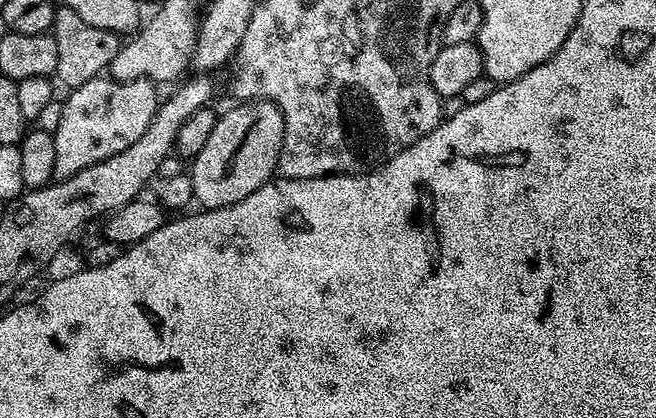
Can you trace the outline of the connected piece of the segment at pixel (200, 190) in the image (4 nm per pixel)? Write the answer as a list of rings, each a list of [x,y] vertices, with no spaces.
[[[253,100],[251,102],[240,102],[237,108],[229,110],[225,116],[217,119],[214,131],[206,141],[206,146],[198,150],[198,154],[191,157],[190,175],[192,177],[192,199],[201,209],[225,208],[234,206],[234,202],[242,202],[254,190],[258,190],[266,181],[277,175],[280,162],[280,151],[284,141],[284,119],[276,104],[268,100]]]

